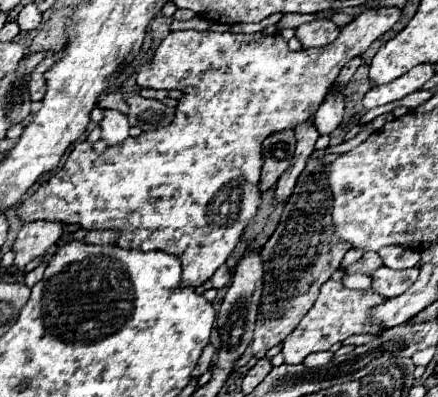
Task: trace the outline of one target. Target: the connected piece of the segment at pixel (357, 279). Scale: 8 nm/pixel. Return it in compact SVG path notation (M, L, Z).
M345 275L343 277L343 285L347 289L359 289L365 291L371 287L371 277L369 275Z

